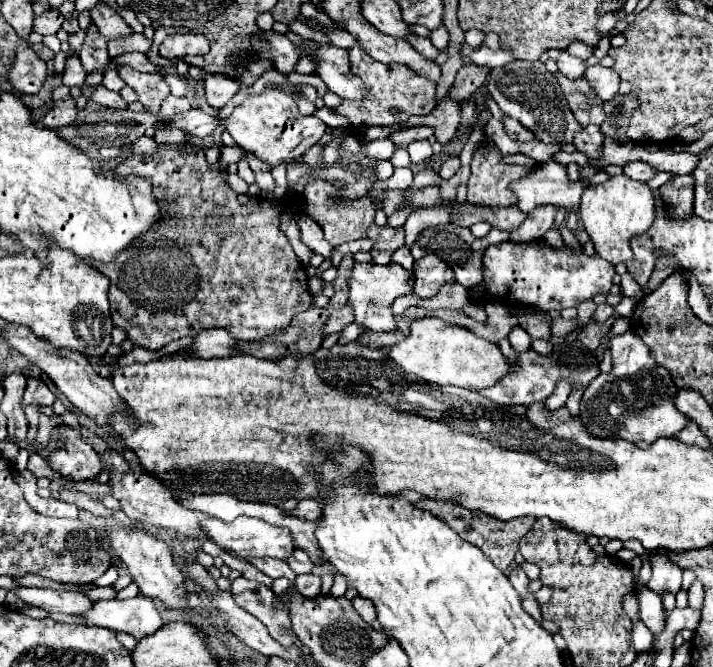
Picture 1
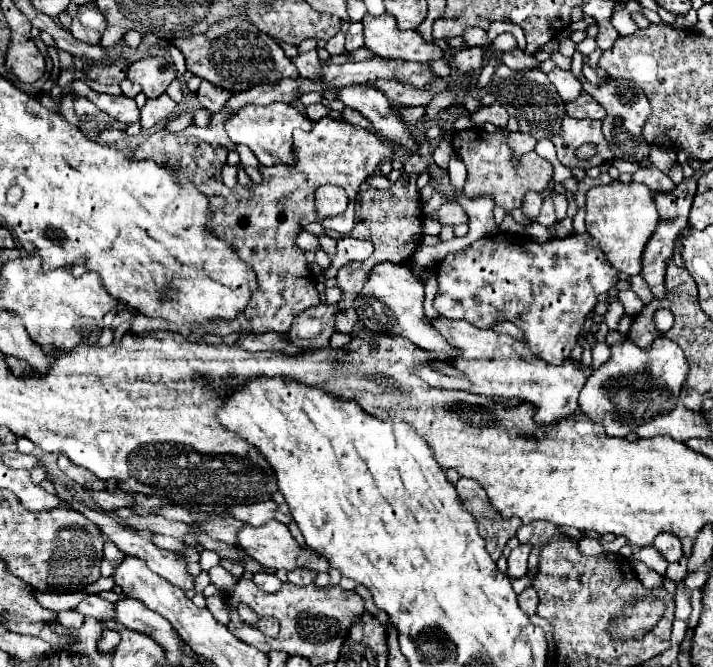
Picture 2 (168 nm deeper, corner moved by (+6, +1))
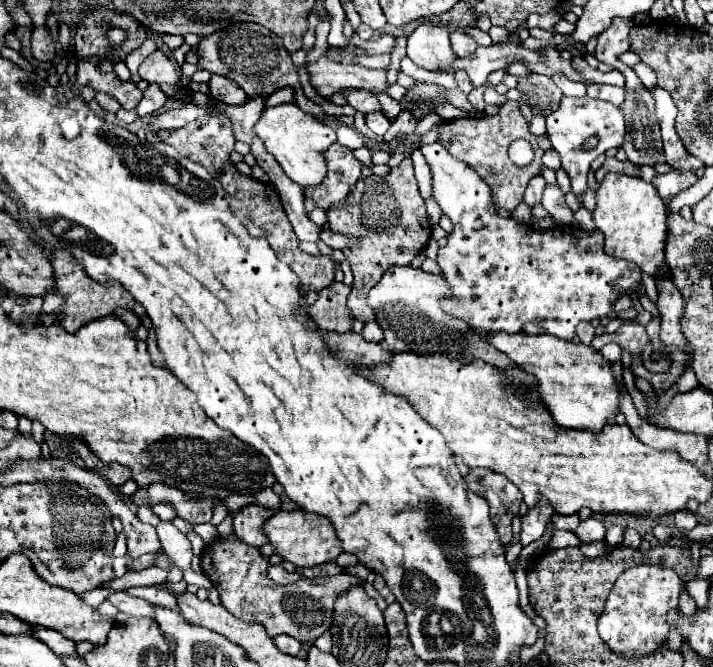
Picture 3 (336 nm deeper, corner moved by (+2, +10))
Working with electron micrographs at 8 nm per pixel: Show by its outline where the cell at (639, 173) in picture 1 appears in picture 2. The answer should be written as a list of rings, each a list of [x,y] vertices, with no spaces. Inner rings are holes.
[[[652,165],[644,167],[644,169],[638,169],[634,173],[634,181],[648,185],[654,193],[658,193],[658,191],[672,191],[674,189],[672,179],[668,175],[664,175],[662,171],[658,171],[656,167],[652,167]]]

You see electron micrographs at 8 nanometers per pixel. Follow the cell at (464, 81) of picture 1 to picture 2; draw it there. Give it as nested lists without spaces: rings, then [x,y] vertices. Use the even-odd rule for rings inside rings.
[[[438,79],[438,83],[434,83],[432,89],[428,91],[418,91],[410,85],[402,85],[398,81],[374,81],[374,83],[366,83],[368,87],[374,87],[378,91],[382,91],[390,103],[394,105],[402,105],[402,107],[418,107],[418,105],[428,105],[430,99],[442,91],[442,89],[448,89],[448,81],[446,79]]]

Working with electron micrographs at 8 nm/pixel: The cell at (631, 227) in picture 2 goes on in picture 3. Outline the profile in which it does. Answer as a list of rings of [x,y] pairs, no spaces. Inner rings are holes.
[[[606,174],[596,190],[596,208],[592,212],[596,228],[606,236],[604,250],[616,258],[630,260],[650,276],[664,274],[664,246],[666,246],[666,202],[658,196],[652,182],[636,176]]]

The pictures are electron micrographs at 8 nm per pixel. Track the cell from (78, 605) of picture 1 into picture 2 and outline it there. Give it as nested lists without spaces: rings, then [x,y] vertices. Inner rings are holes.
[[[90,595],[88,599],[84,599],[78,607],[76,607],[78,613],[82,615],[92,615],[96,619],[114,619],[114,603],[98,597],[98,595]]]

